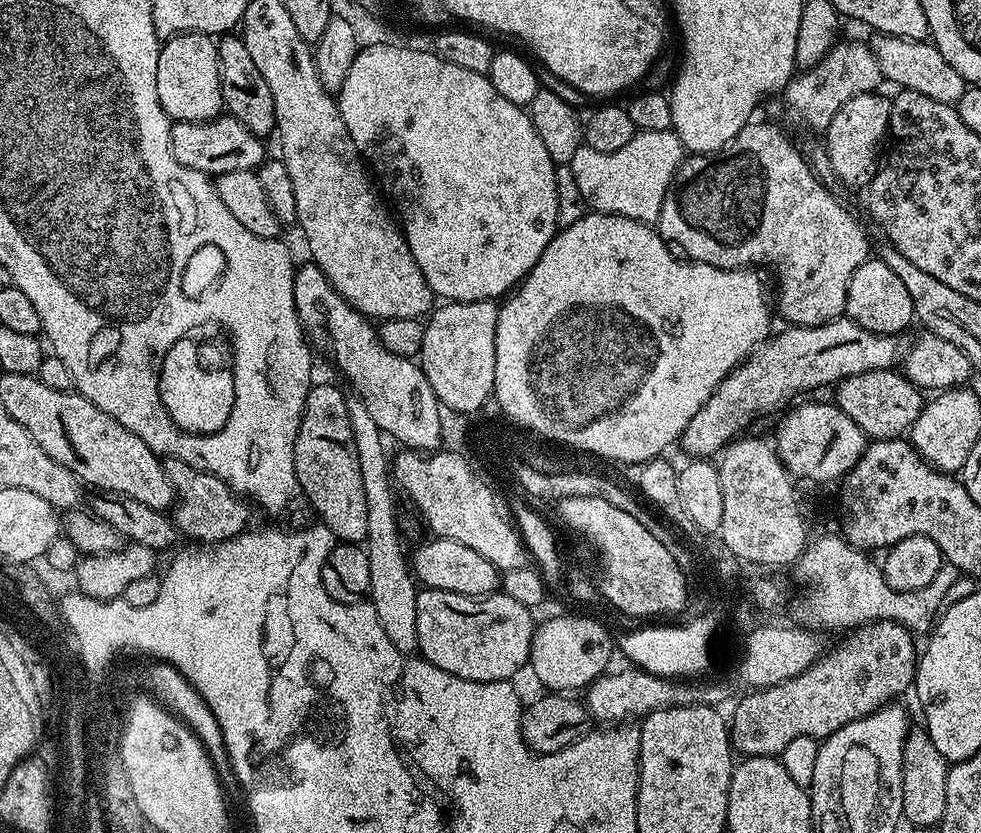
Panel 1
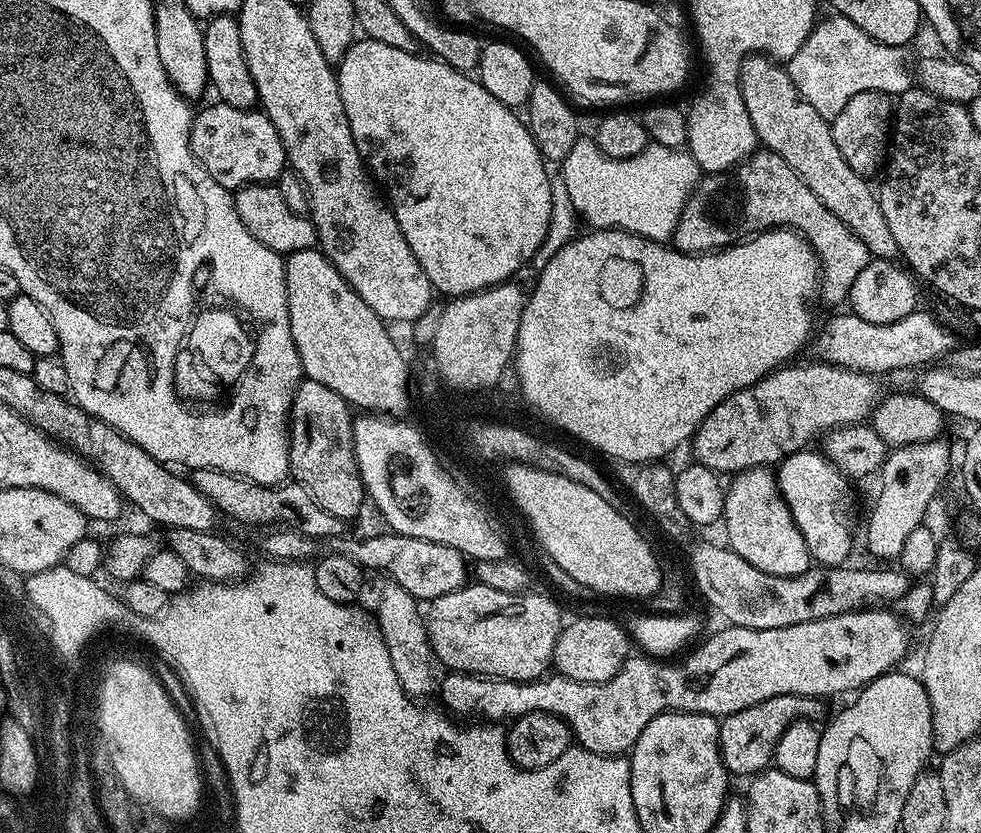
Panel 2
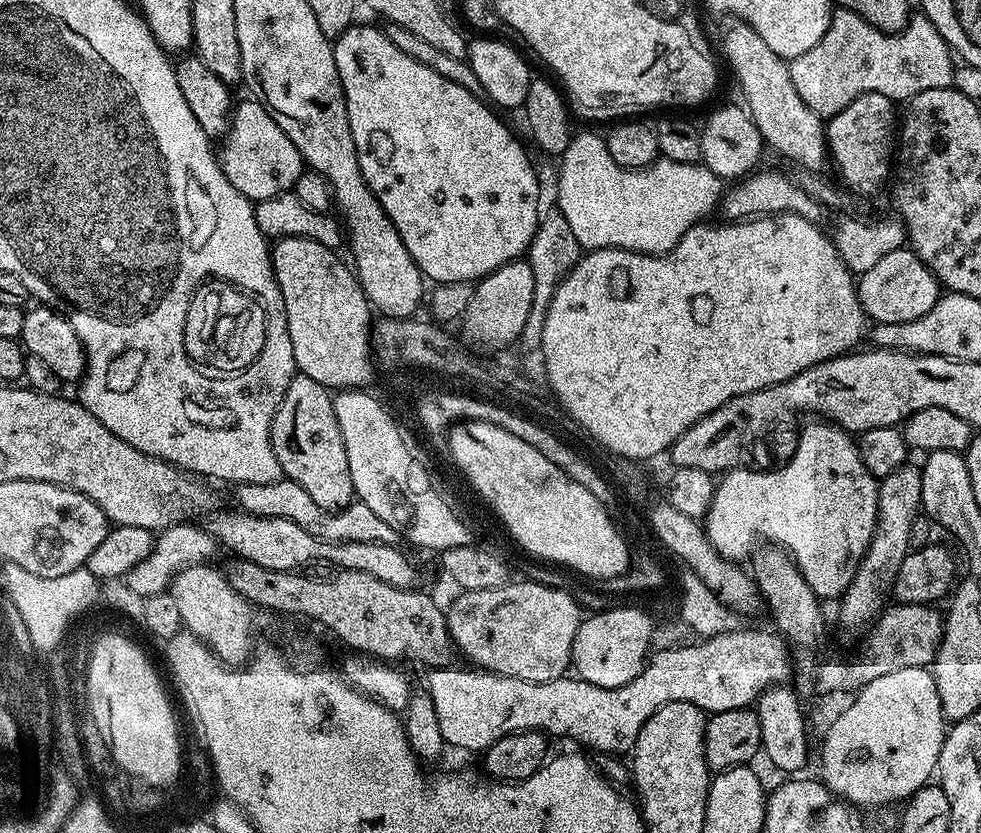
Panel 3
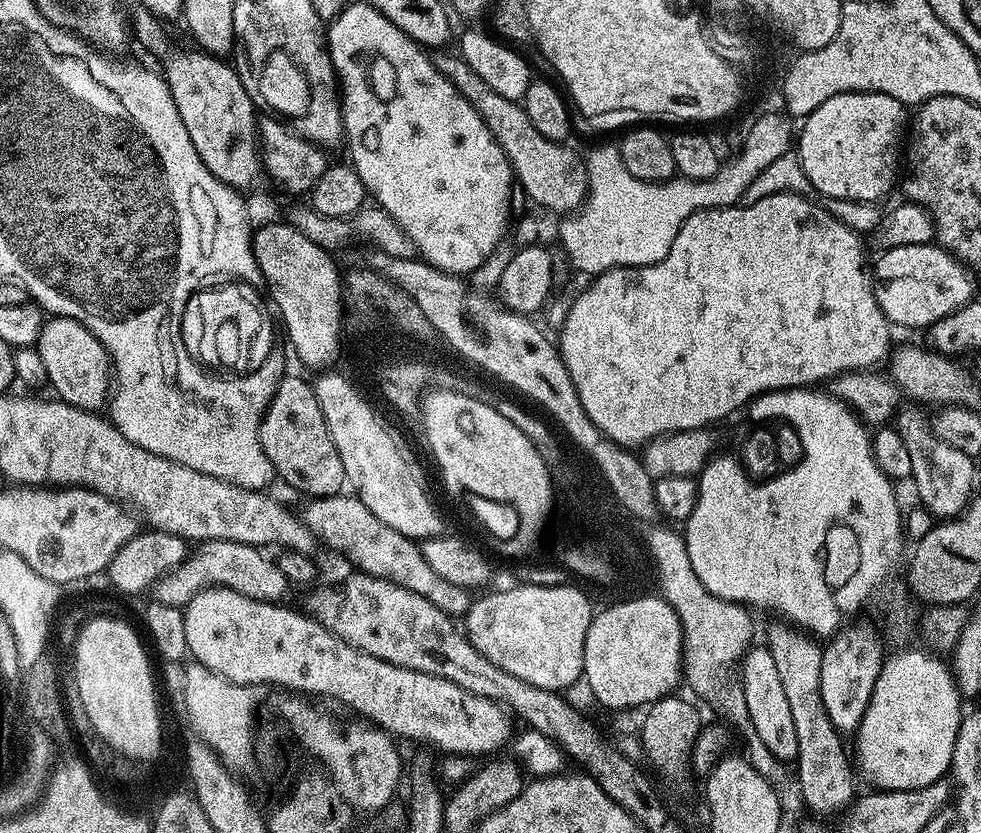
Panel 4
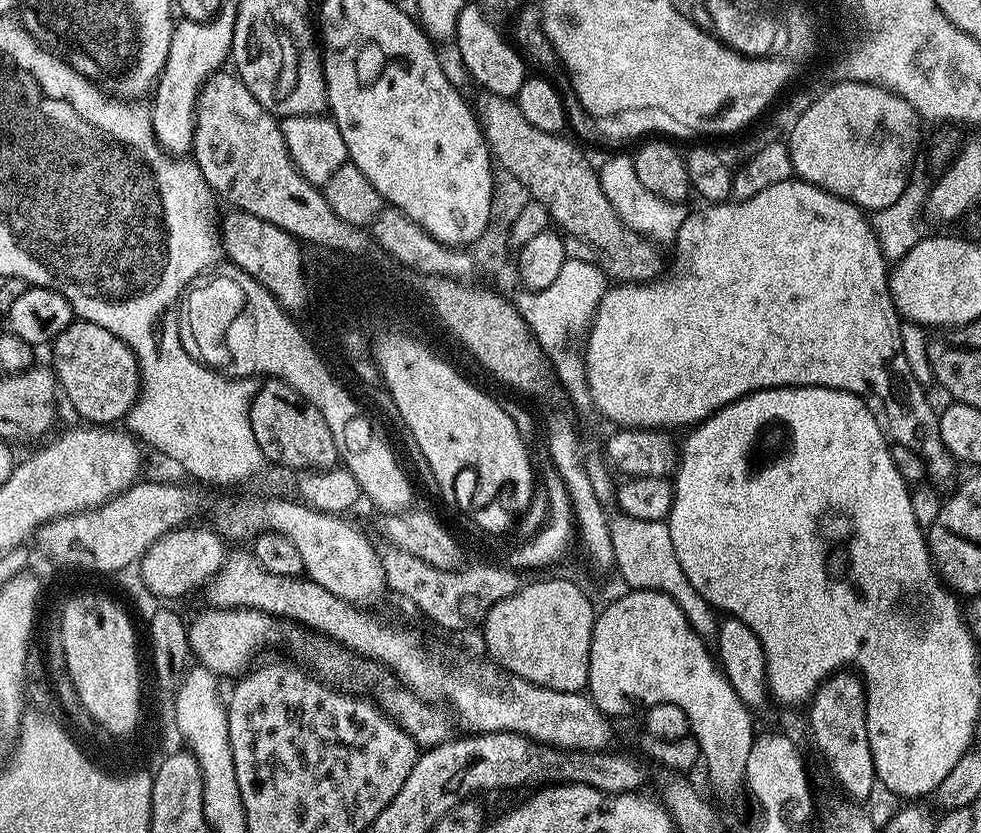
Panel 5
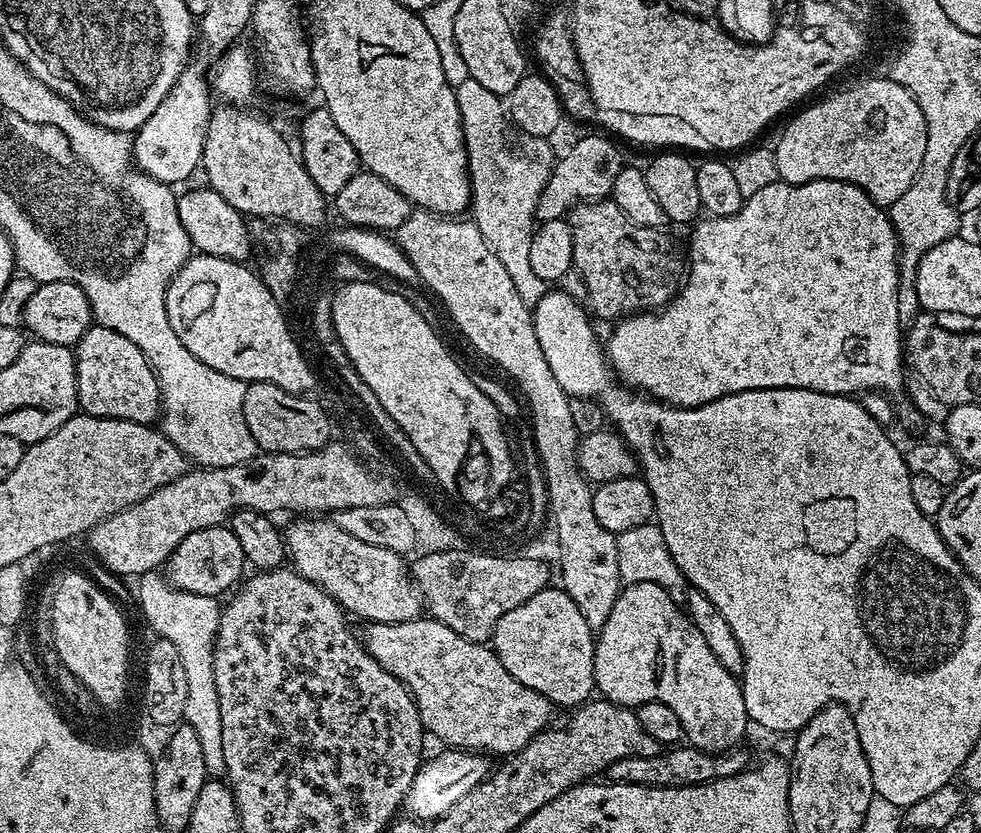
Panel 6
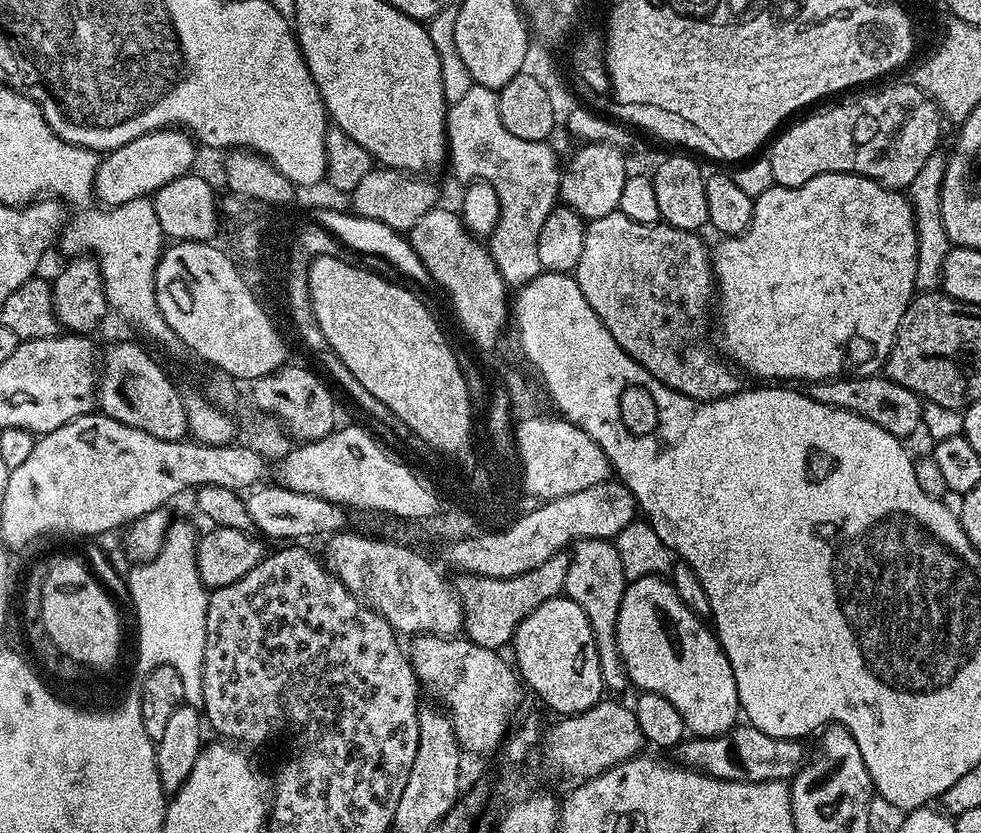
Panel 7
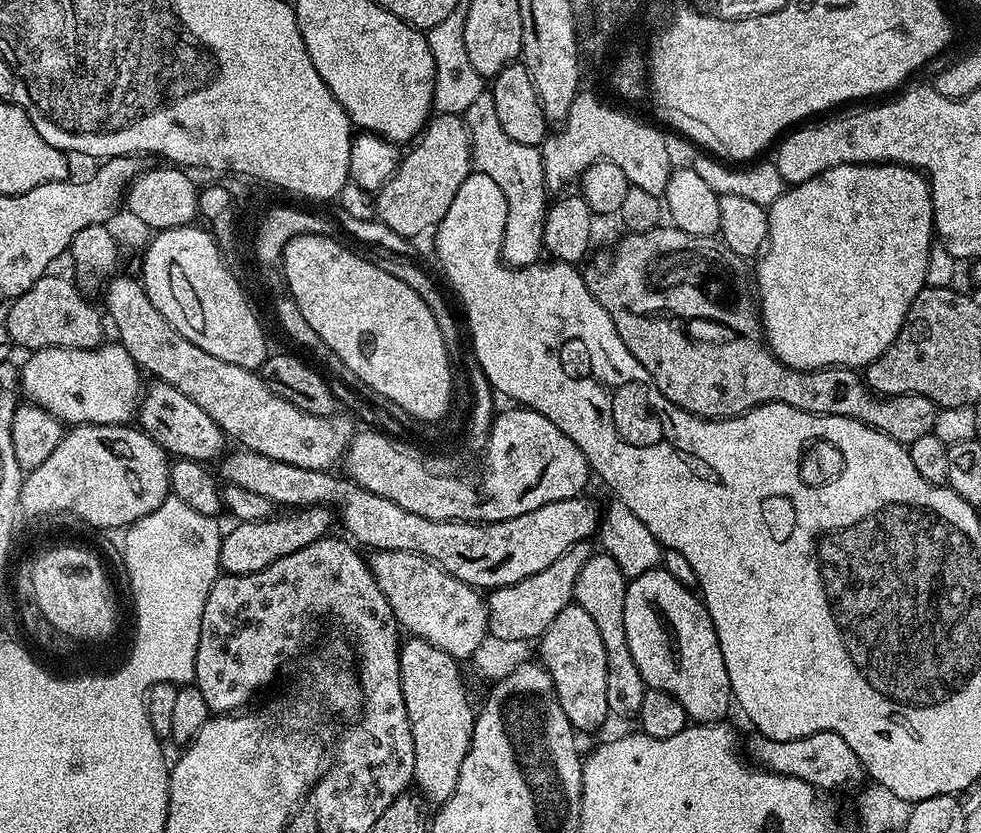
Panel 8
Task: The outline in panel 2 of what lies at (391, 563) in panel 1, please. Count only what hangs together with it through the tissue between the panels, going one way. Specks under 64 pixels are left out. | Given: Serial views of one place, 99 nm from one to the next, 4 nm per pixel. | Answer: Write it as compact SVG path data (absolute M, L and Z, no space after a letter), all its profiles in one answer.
M387 581L378 596L374 620L380 631L380 636L386 642L390 653L390 666L394 666L394 674L398 682L402 682L402 690L411 696L413 701L420 702L423 696L433 695L434 685L438 675L432 669L434 657L428 640L427 623L423 615L418 614L419 601L415 600L408 591L403 590L397 583Z

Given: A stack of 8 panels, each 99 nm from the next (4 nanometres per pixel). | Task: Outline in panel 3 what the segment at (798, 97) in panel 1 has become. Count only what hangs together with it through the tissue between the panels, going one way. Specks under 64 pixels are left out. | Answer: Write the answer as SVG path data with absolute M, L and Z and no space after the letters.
M837 7L818 46L798 54L788 68L802 102L814 114L834 118L862 94L873 92L893 102L907 102L922 90L947 88L954 80L952 60L952 49L923 14L913 15L901 32L883 32L854 10Z

